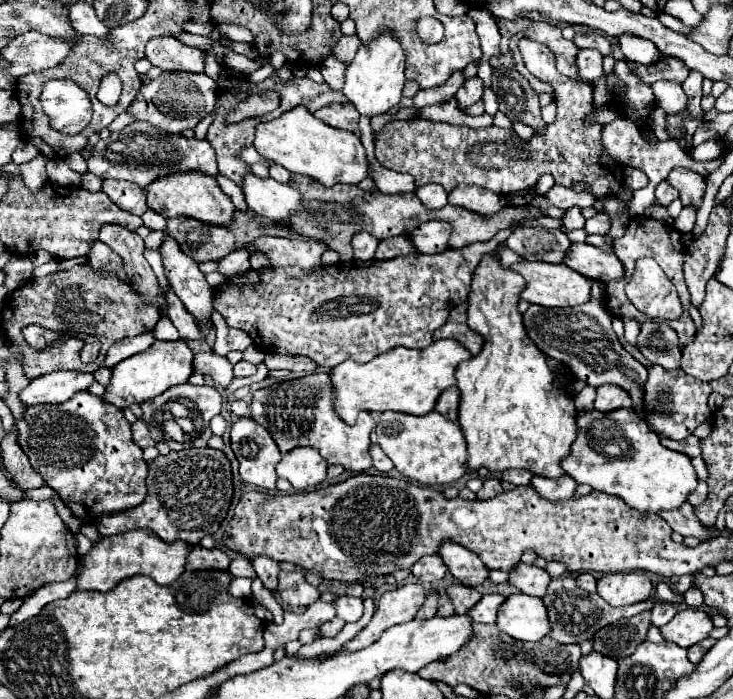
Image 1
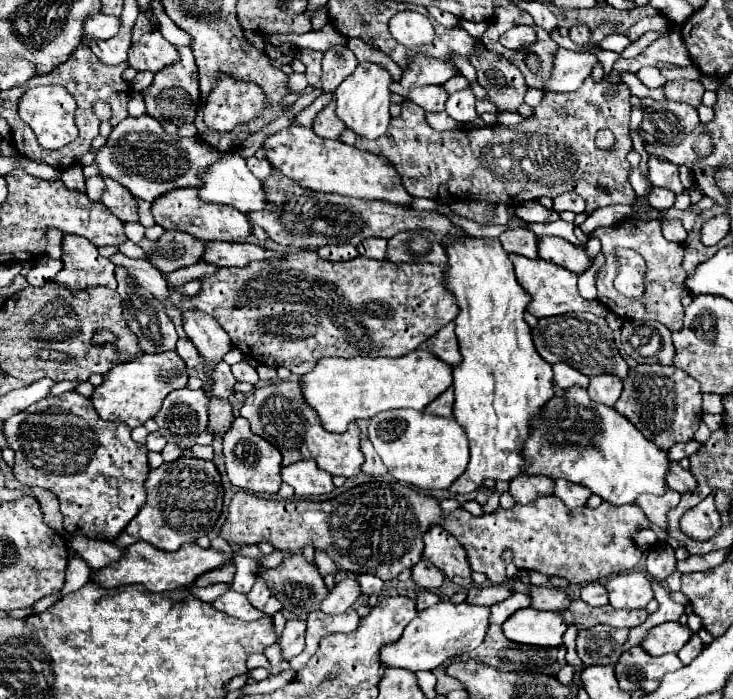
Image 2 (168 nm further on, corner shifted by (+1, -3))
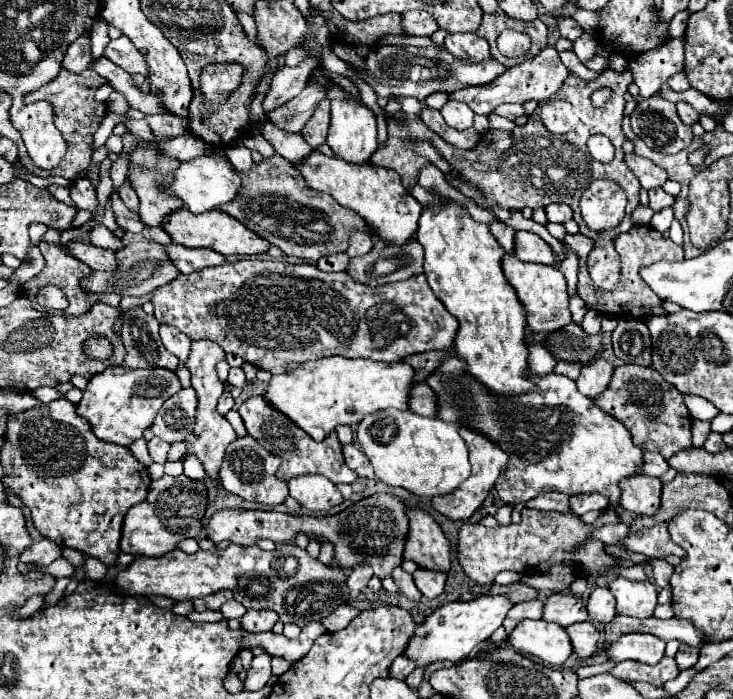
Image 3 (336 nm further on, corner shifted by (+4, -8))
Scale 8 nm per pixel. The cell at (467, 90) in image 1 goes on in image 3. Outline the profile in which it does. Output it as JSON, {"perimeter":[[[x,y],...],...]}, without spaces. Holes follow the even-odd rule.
{"perimeter":[[[447,101],[441,109],[441,115],[449,127],[455,127],[455,129],[473,127],[475,113],[471,113],[471,109],[467,105],[463,105],[461,101]]]}

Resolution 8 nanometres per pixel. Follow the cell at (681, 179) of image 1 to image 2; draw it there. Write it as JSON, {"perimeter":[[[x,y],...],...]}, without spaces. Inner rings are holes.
{"perimeter":[[[654,156],[648,158],[648,180],[650,180],[650,184],[668,188],[674,194],[680,194],[684,190],[680,184],[680,178],[678,178],[678,166],[674,166],[670,162],[662,162]]]}

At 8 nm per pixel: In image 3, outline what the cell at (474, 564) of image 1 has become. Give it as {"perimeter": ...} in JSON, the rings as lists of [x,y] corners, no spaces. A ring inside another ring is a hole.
{"perimeter":[[[407,509],[409,517],[409,535],[405,545],[405,559],[415,561],[419,567],[429,571],[451,571],[451,543],[437,525],[437,521],[421,511],[421,509]]]}

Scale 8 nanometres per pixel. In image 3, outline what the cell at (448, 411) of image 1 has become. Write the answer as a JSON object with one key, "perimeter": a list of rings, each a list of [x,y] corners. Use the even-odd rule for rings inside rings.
{"perimeter":[[[415,383],[409,399],[411,399],[409,409],[413,413],[419,413],[421,417],[437,417],[437,409],[439,409],[437,397],[427,383]]]}

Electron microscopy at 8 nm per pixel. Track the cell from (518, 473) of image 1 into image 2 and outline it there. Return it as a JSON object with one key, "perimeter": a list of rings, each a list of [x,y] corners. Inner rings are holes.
{"perimeter":[[[516,476],[510,482],[508,492],[518,504],[528,504],[536,498],[542,496],[552,496],[554,494],[554,480],[544,478],[544,476]]]}

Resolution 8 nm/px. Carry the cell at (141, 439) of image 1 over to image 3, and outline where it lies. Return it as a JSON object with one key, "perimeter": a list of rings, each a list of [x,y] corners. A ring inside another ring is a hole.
{"perimeter":[[[153,437],[153,439],[149,441],[149,455],[151,455],[151,459],[157,461],[157,463],[165,463],[167,453],[169,453],[169,447],[171,447],[169,443],[161,441],[159,437]]]}

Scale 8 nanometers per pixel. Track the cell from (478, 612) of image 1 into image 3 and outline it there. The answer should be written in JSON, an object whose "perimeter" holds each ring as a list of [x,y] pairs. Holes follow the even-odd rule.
{"perimeter":[[[527,601],[527,603],[517,603],[509,609],[503,627],[509,633],[521,619],[541,619],[541,611],[543,611],[543,601]]]}

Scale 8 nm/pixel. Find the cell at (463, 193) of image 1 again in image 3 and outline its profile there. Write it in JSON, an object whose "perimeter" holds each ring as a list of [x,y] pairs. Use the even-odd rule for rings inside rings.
{"perimeter":[[[515,255],[503,257],[503,273],[507,281],[515,287],[519,301],[523,303],[527,311],[527,325],[535,333],[549,333],[555,329],[561,329],[571,321],[569,311],[569,293],[567,293],[567,281],[563,273],[557,267],[551,265],[537,265],[537,263],[523,263]]]}

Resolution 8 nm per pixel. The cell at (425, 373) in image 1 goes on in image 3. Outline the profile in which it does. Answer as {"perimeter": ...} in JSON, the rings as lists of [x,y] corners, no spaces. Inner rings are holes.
{"perimeter":[[[323,357],[289,365],[287,373],[273,375],[265,391],[267,401],[295,421],[315,441],[323,441],[339,425],[357,425],[363,417],[383,411],[389,407],[407,411],[409,391],[415,377],[411,365],[399,363],[377,363],[371,359],[343,359]]]}

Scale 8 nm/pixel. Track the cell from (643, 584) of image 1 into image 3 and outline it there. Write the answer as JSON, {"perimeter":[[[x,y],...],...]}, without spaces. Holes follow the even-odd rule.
{"perimeter":[[[617,577],[609,583],[611,593],[617,599],[617,613],[629,617],[651,617],[657,605],[657,587],[655,583],[639,583]]]}

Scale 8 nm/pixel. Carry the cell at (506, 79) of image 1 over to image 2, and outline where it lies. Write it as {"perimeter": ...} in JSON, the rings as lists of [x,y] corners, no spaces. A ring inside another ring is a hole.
{"perimeter":[[[474,50],[470,64],[476,68],[478,84],[488,90],[488,100],[492,100],[500,112],[516,112],[528,90],[522,72],[490,50]]]}

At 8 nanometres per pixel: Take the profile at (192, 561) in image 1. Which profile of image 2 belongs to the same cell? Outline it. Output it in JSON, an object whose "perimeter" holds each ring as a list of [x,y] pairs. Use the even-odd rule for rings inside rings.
{"perimeter":[[[226,564],[222,568],[216,568],[214,572],[208,572],[206,576],[200,576],[196,580],[196,586],[212,586],[212,584],[232,584],[236,574],[236,568]]]}

